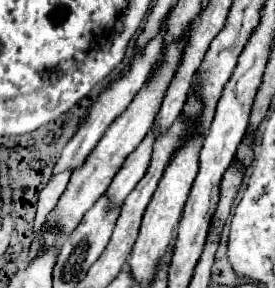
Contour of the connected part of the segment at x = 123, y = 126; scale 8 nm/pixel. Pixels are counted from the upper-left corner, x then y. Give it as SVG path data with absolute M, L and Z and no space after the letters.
M178 44L178 48L170 48L170 56L166 56L166 64L162 64L162 72L158 72L158 76L154 76L154 80L150 80L150 84L146 84L138 96L132 100L132 104L126 108L126 112L122 112L106 130L106 134L102 136L102 140L98 142L98 146L92 150L92 154L86 158L86 166L82 166L78 172L72 172L70 182L60 198L60 202L56 204L56 208L48 214L44 226L34 232L32 236L32 246L28 252L28 262L38 258L44 252L44 236L48 232L58 232L60 236L70 236L70 232L76 230L76 226L82 222L84 214L88 212L88 208L94 206L94 202L106 192L106 188L110 186L112 178L116 176L116 172L120 170L122 162L126 160L126 156L130 152L134 152L138 148L138 144L144 140L144 136L150 130L150 124L154 120L154 112L158 112L158 104L162 100L162 92L166 90L166 84L170 80L170 76L174 76L174 64L178 64L178 56L182 54L182 44Z

